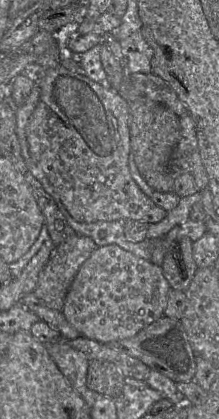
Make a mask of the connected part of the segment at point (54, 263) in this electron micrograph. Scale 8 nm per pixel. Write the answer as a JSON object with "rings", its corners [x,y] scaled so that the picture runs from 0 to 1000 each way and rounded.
{"rings":[[[356,558],[260,587],[178,654],[155,702],[215,733],[283,742],[311,695],[370,635],[443,592],[425,570]]]}

